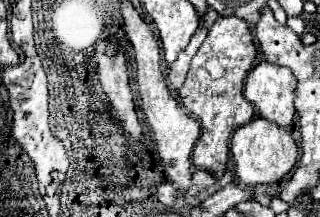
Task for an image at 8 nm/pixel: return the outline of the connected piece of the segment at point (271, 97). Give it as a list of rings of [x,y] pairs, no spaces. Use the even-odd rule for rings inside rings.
[[[262,60],[246,78],[244,98],[256,106],[258,114],[276,122],[280,128],[286,128],[292,124],[296,114],[296,84],[298,82],[288,68]]]

